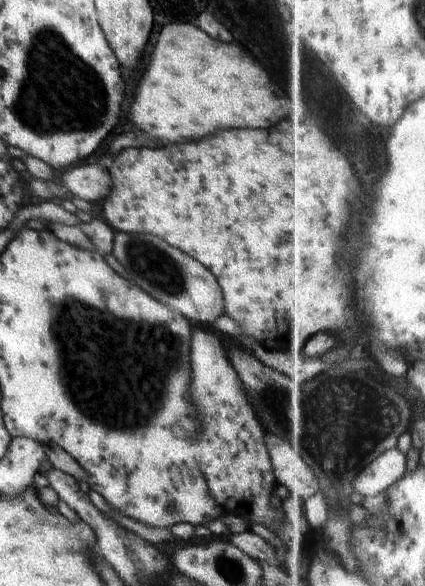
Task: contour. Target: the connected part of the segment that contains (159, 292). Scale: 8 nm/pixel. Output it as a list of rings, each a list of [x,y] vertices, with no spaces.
[[[114,231],[114,258],[128,272],[129,281],[152,298],[194,322],[214,322],[224,313],[224,298],[214,275],[191,256],[153,234]]]

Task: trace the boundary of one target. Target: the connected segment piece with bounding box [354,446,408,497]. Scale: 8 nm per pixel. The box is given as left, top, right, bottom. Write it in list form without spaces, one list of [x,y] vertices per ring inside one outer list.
[[[398,446],[370,464],[354,480],[354,488],[364,497],[378,496],[388,492],[394,484],[398,484],[406,476],[408,476],[408,456]]]

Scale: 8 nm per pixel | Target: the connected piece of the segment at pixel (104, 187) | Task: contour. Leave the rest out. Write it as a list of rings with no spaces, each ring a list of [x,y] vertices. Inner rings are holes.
[[[98,164],[69,167],[68,172],[60,176],[60,183],[68,192],[74,196],[83,198],[93,205],[104,202],[104,199],[110,194],[110,174],[108,167]]]

